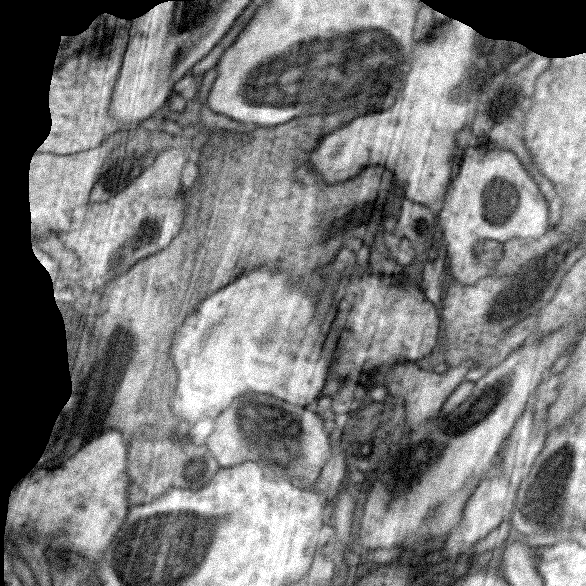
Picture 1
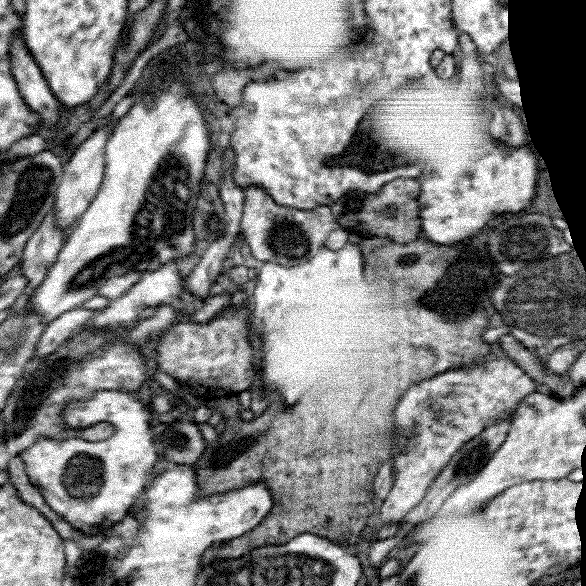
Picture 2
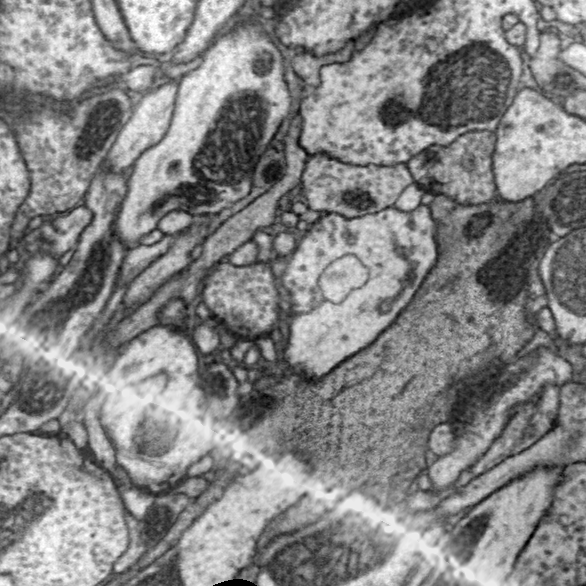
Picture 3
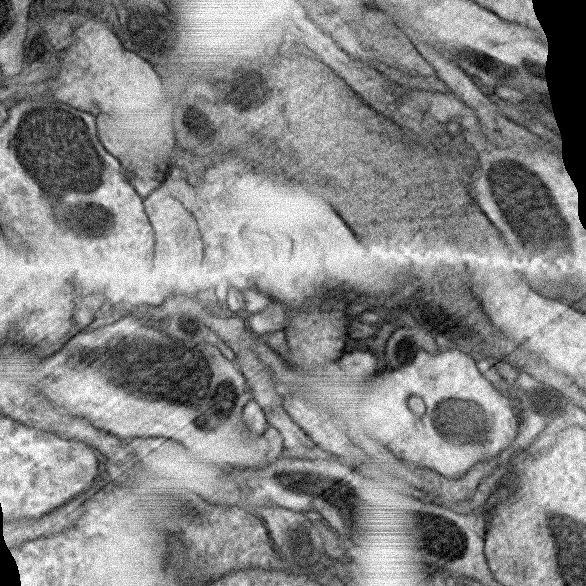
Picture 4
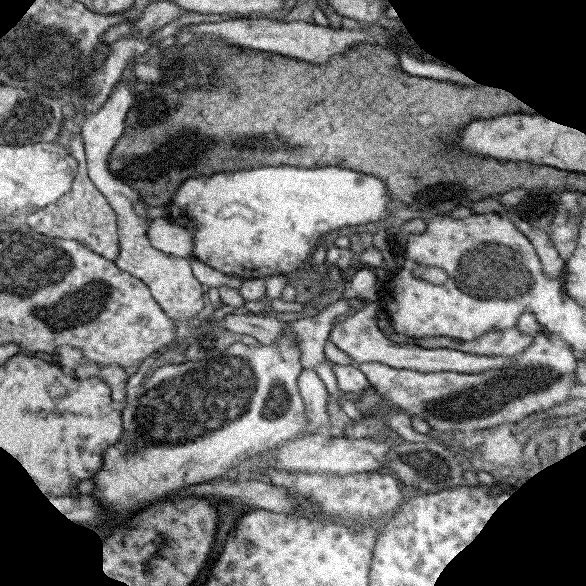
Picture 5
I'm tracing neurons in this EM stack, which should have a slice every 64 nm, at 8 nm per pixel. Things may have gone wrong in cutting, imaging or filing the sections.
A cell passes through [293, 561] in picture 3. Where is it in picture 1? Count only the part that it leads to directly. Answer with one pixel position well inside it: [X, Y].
[341, 38]

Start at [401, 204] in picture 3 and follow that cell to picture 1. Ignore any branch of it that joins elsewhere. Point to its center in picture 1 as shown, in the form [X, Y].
[198, 433]

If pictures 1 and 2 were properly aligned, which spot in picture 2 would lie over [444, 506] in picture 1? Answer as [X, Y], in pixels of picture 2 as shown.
[124, 168]

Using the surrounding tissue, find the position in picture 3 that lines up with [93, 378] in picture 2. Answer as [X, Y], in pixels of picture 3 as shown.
[157, 322]

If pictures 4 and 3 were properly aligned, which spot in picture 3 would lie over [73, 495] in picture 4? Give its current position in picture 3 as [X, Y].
[128, 27]

